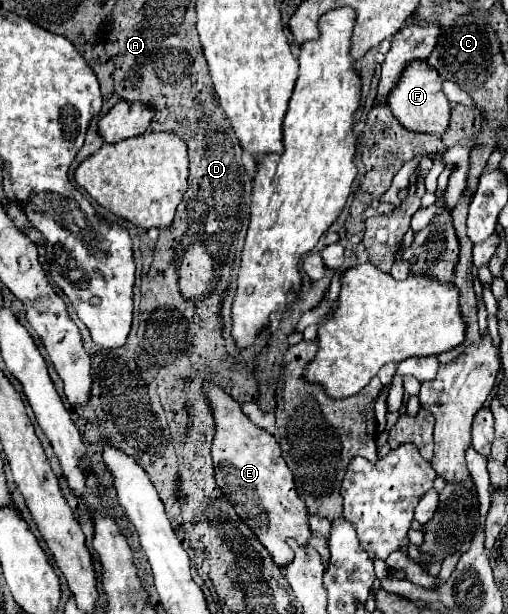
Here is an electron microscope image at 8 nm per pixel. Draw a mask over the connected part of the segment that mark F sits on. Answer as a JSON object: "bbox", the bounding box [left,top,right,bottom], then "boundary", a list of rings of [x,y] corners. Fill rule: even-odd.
{"bbox":[387,59,449,135],"boundary":[[[423,59],[411,61],[403,71],[401,77],[397,81],[397,85],[393,87],[393,91],[387,97],[387,105],[393,109],[393,115],[401,121],[401,125],[409,131],[417,131],[417,133],[433,133],[433,135],[441,135],[443,129],[447,129],[449,125],[449,101],[441,91],[441,77],[439,73],[435,73],[435,69],[431,69]]]}

